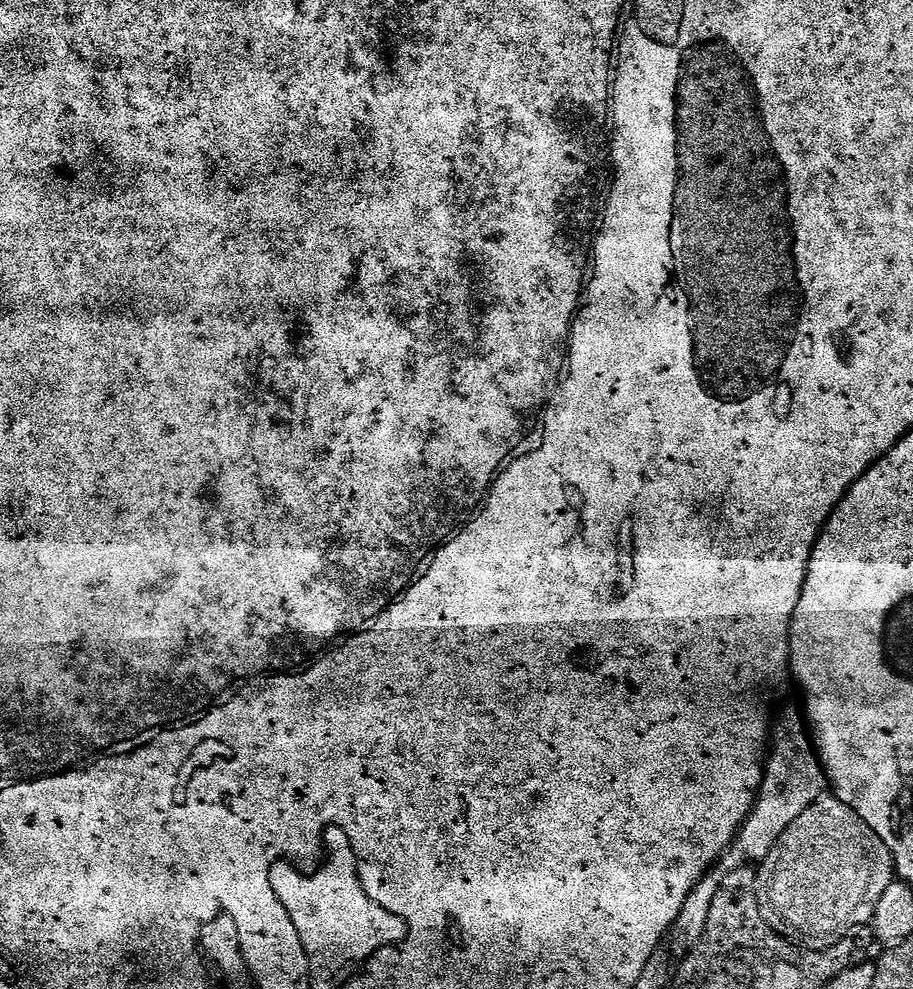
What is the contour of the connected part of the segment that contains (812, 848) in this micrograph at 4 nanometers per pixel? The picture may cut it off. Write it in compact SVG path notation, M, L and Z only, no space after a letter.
M825 794L806 810L802 810L802 814L798 814L798 818L794 818L794 822L790 822L790 826L786 826L782 838L778 838L778 842L772 847L770 854L759 865L754 891L762 918L768 925L777 930L793 928L801 936L801 938L799 937L801 941L813 940L816 943L813 945L824 946L829 942L843 941L847 937L844 936L847 932L852 932L855 928L862 927L863 924L871 925L875 916L875 907L882 899L882 894L886 894L886 886L890 886L895 879L897 879L896 860L890 854L890 846L886 846L886 842L882 842L882 838L878 838L878 834L874 830L870 830L870 826L866 826L866 822L862 822L862 818L858 818L858 814L854 814L854 810L850 810L850 806L843 804L835 794Z

